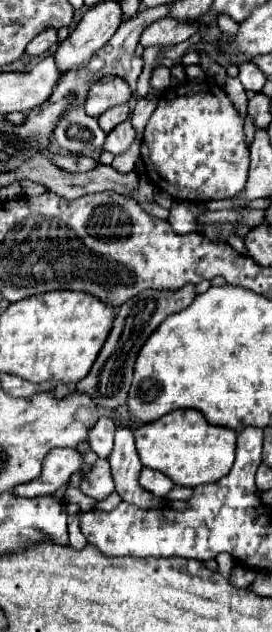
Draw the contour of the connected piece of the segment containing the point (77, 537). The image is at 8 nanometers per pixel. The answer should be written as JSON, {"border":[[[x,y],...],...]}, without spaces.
{"border":[[[81,511],[77,512],[76,514],[68,515],[67,518],[69,544],[76,550],[83,549],[87,544],[86,538],[84,537],[84,535],[81,533],[80,530],[80,521],[79,521],[80,513]]]}

